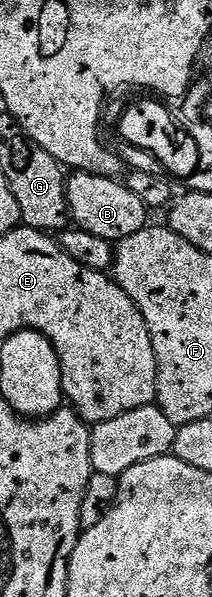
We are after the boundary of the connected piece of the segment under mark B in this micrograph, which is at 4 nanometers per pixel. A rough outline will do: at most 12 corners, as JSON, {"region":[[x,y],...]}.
{"region":[[73,172],[73,226],[112,245],[148,225],[146,202],[108,175]]}

